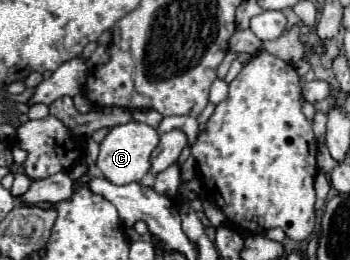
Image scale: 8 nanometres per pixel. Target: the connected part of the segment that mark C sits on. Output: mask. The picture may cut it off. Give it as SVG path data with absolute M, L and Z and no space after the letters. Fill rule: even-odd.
M127 122L111 128L111 132L101 142L101 152L97 158L97 168L113 184L139 182L145 174L151 172L151 152L159 144L159 134L155 128L139 122Z

